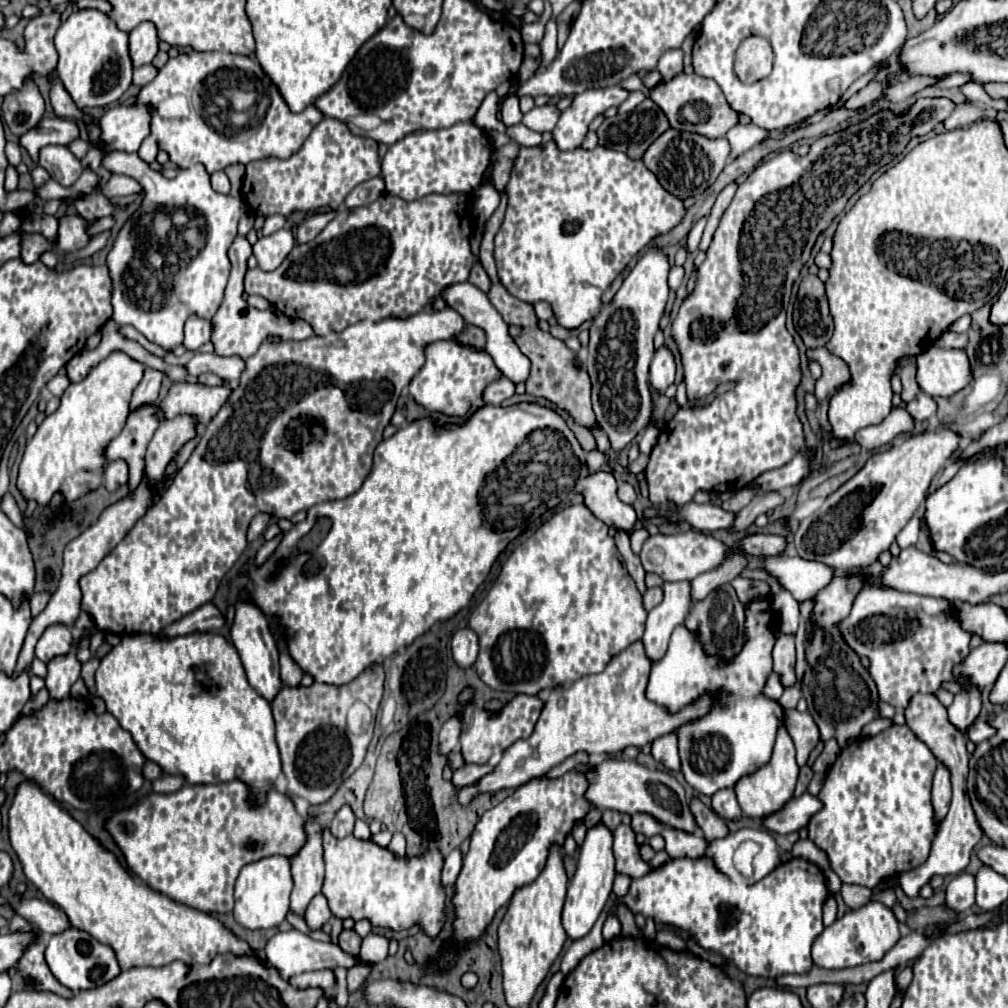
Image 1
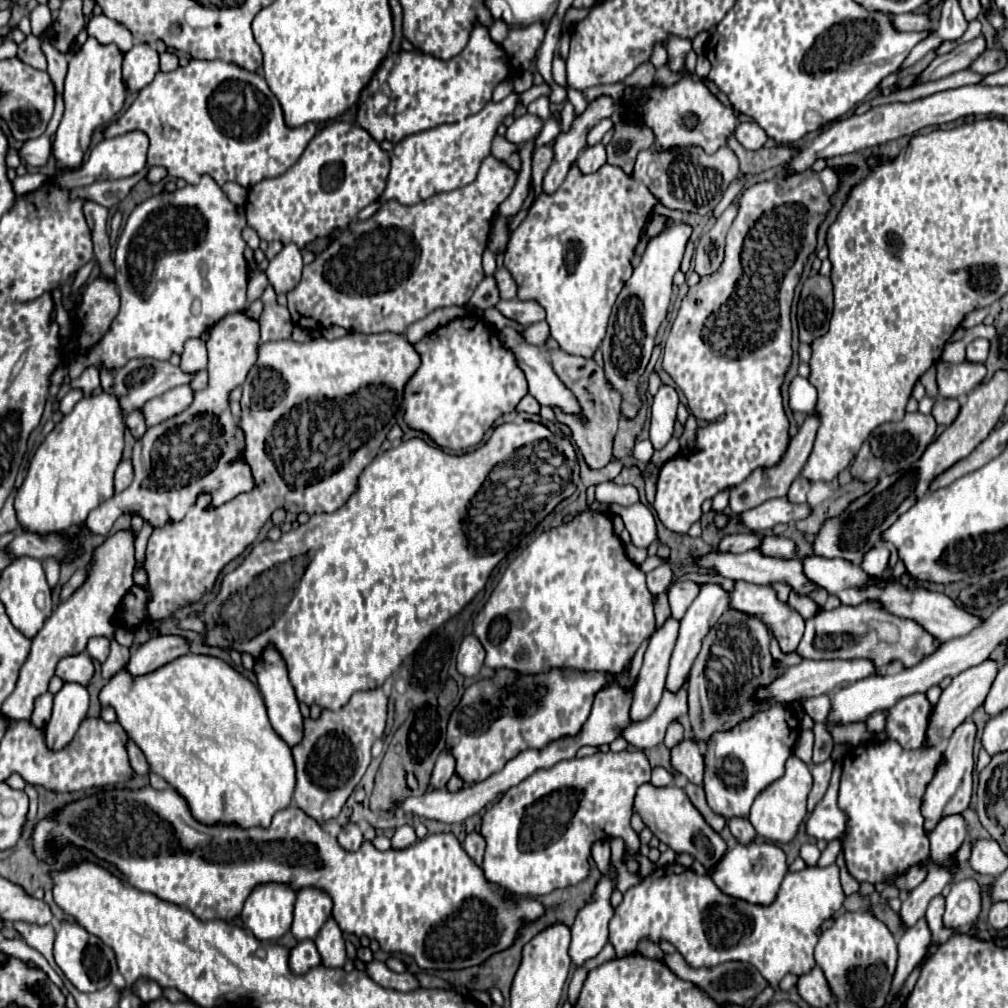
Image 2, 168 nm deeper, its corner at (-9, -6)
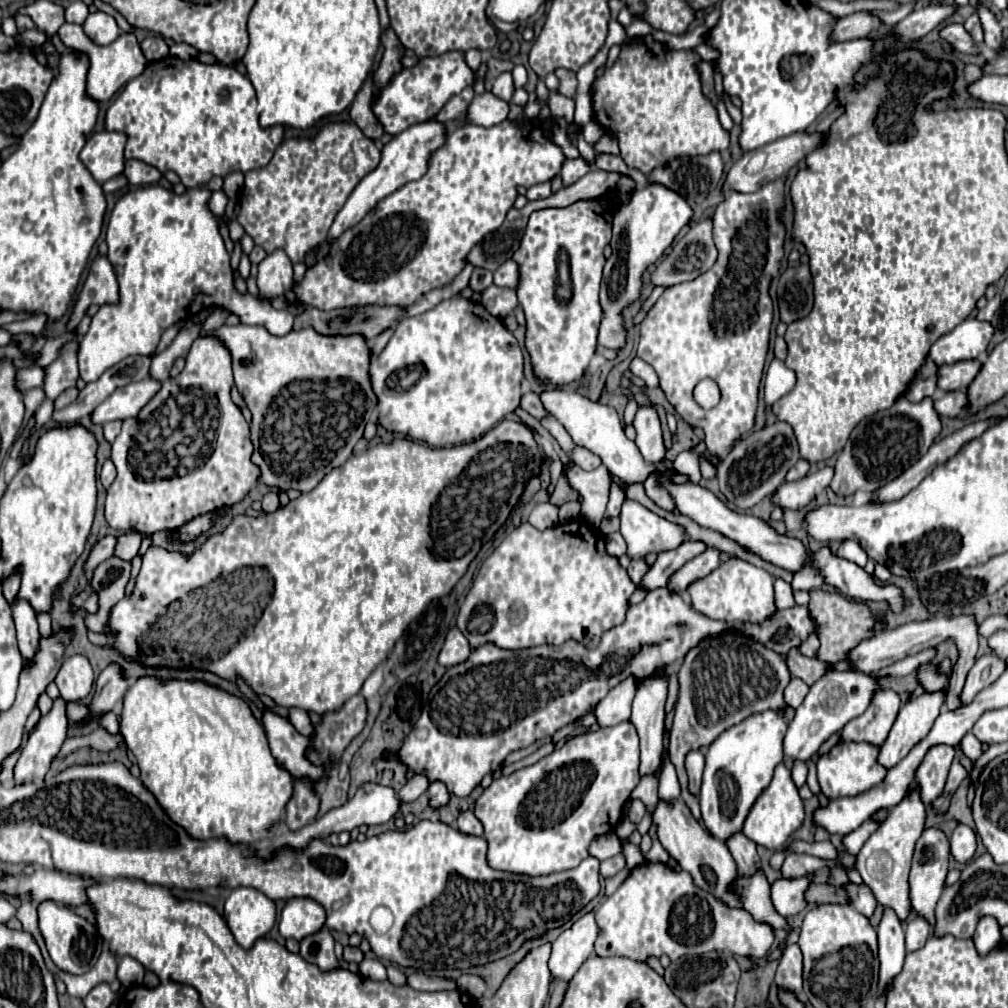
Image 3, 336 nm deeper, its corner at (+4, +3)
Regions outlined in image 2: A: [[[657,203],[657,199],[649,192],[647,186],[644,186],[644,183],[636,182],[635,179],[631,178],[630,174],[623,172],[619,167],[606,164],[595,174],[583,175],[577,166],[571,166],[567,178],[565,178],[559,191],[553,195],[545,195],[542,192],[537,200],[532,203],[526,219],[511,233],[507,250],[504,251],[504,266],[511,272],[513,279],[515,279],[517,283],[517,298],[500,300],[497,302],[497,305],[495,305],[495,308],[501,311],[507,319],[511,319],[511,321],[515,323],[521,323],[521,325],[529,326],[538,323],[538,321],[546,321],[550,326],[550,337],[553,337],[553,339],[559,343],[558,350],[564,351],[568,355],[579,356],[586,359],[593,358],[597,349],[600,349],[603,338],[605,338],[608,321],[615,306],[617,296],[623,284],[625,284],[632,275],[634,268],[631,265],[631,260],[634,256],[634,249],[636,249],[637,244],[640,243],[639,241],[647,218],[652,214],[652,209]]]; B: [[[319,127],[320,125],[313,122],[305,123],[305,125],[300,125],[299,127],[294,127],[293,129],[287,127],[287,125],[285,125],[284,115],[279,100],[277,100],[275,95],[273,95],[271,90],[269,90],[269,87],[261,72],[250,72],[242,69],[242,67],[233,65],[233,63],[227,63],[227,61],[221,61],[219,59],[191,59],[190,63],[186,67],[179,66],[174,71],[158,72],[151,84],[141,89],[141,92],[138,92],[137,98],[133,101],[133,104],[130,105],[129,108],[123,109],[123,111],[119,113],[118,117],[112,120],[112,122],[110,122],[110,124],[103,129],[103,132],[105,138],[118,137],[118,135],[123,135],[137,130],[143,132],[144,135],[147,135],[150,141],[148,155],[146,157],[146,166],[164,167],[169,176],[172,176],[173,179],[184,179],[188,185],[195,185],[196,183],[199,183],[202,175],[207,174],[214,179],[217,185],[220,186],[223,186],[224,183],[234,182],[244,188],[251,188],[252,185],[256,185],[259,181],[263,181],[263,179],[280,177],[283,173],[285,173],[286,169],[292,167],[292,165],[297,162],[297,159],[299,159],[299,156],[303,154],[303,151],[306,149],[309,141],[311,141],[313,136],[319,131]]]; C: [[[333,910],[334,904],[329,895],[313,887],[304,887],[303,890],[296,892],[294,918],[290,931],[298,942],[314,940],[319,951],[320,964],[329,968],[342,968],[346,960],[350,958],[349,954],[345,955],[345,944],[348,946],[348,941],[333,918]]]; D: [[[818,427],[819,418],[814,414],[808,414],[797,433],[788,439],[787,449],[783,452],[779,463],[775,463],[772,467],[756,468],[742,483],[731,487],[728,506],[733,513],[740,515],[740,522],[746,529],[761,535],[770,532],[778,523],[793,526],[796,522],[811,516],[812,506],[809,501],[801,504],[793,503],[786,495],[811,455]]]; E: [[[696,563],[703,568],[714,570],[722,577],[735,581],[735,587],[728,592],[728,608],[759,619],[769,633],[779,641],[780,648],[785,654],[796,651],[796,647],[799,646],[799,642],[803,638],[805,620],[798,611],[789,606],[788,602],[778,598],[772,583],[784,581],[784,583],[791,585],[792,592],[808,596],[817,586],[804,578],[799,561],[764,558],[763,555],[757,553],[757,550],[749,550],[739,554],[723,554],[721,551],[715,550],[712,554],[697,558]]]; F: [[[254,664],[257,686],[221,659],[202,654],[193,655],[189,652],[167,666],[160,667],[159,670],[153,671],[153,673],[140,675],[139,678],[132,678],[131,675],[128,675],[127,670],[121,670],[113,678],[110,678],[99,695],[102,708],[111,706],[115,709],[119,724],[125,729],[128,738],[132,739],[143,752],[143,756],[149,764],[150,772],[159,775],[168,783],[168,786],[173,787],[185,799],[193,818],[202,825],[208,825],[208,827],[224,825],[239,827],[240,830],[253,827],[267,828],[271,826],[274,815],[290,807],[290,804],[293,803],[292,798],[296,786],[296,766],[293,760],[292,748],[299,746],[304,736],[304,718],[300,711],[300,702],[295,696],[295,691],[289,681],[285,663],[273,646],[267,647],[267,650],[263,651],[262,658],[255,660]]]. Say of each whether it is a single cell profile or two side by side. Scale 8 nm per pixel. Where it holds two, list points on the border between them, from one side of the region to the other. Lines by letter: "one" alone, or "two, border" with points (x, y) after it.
A: two, border (517, 298), (534, 300), (542, 308), (545, 320)
B: one
C: two, border (332, 917), (322, 925), (314, 940)
D: two, border (785, 496), (771, 498), (739, 514)
E: two, border (734, 580), (746, 579), (749, 582), (758, 584), (771, 584)
F: two, border (257, 685), (272, 729), (292, 747)

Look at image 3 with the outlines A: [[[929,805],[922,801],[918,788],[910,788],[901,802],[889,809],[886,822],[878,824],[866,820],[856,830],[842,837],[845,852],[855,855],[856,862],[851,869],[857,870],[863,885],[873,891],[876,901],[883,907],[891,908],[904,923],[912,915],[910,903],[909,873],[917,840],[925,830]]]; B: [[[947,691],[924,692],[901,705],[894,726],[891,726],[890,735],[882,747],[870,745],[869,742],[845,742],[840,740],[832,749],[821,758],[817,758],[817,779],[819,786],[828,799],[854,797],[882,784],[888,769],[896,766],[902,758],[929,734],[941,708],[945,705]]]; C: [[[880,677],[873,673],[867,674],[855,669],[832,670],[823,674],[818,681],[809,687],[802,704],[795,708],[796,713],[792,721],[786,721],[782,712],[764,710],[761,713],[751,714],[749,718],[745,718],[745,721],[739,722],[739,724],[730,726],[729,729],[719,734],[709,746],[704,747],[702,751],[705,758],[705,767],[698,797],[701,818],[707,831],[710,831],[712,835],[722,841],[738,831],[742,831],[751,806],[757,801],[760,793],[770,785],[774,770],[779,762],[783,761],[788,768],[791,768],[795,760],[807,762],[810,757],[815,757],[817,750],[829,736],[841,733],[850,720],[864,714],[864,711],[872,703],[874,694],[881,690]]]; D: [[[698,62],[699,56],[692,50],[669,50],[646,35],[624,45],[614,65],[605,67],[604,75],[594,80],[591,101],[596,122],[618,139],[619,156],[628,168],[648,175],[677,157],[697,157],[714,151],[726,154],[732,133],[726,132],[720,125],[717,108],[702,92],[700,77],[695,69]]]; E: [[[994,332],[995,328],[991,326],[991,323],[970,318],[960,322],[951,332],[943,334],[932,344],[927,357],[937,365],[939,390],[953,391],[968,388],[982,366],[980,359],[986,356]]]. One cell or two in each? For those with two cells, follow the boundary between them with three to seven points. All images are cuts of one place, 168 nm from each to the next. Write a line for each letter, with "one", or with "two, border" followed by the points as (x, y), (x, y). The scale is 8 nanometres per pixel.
A: two, border (880, 824), (865, 840), (856, 855)
B: two, border (880, 747), (877, 761), (887, 769)
C: two, border (788, 722), (782, 739), (783, 760)
D: one
E: two, border (979, 359), (960, 359), (952, 363), (940, 364), (937, 367)

